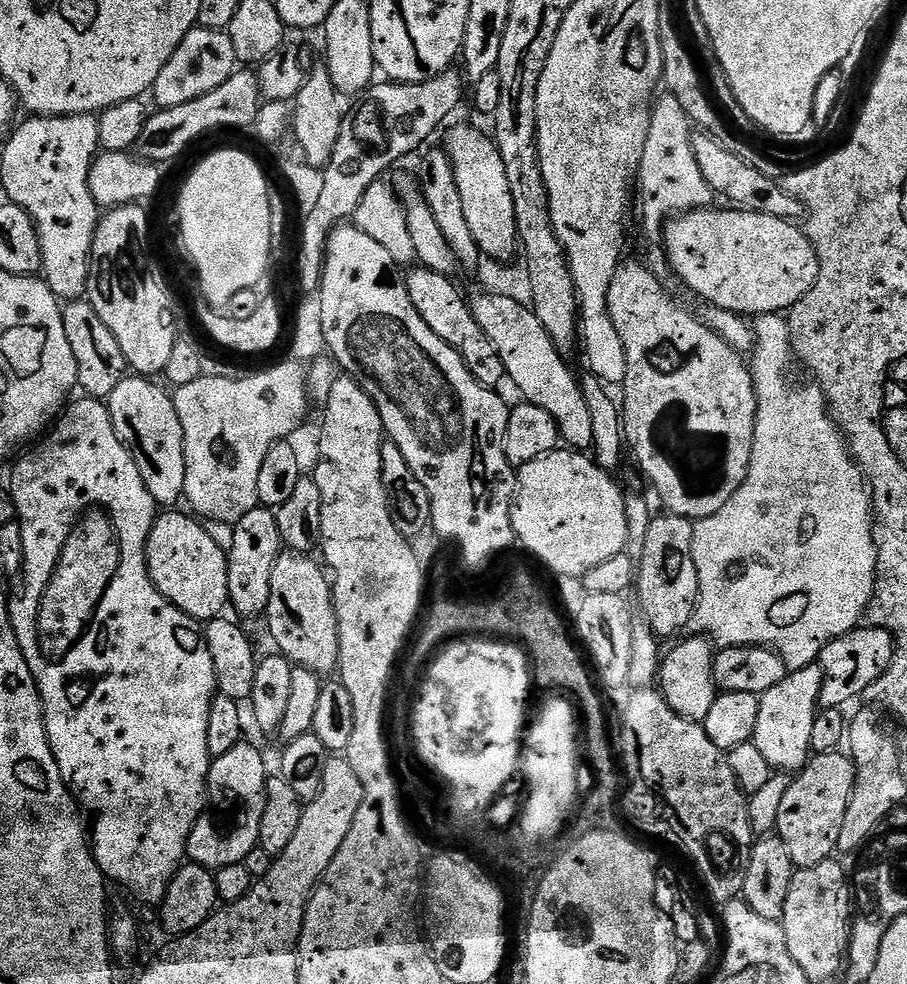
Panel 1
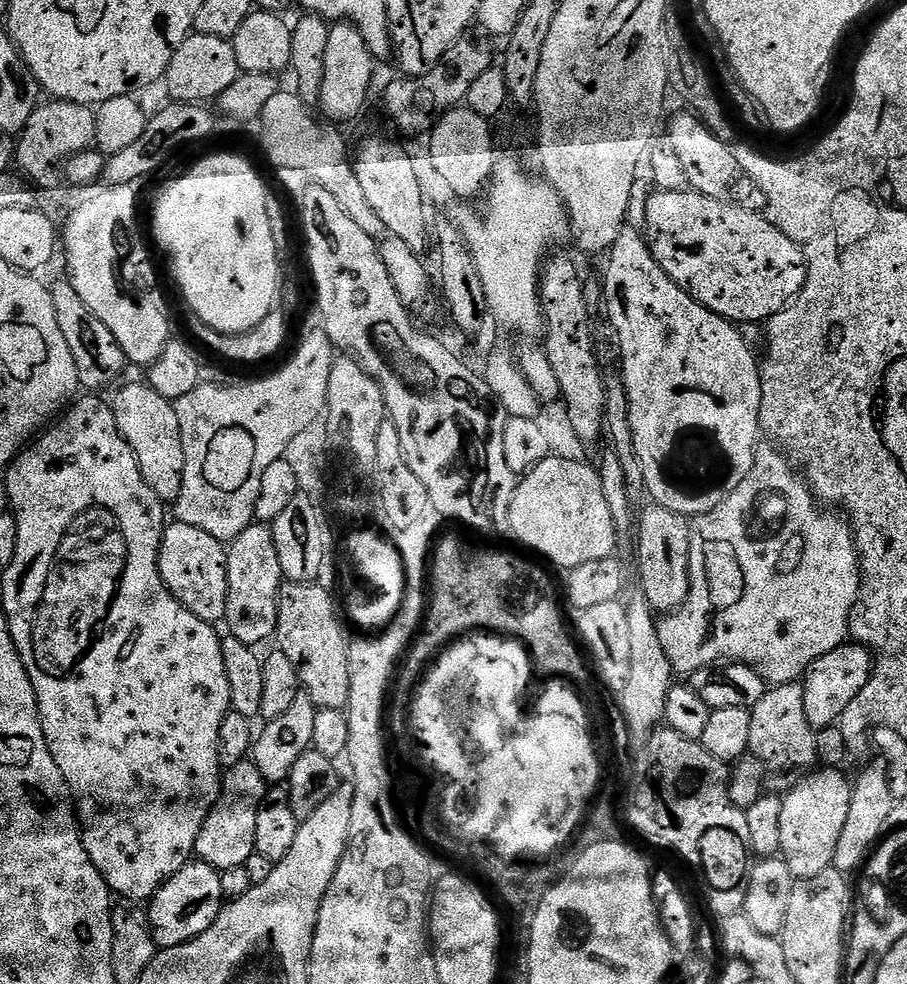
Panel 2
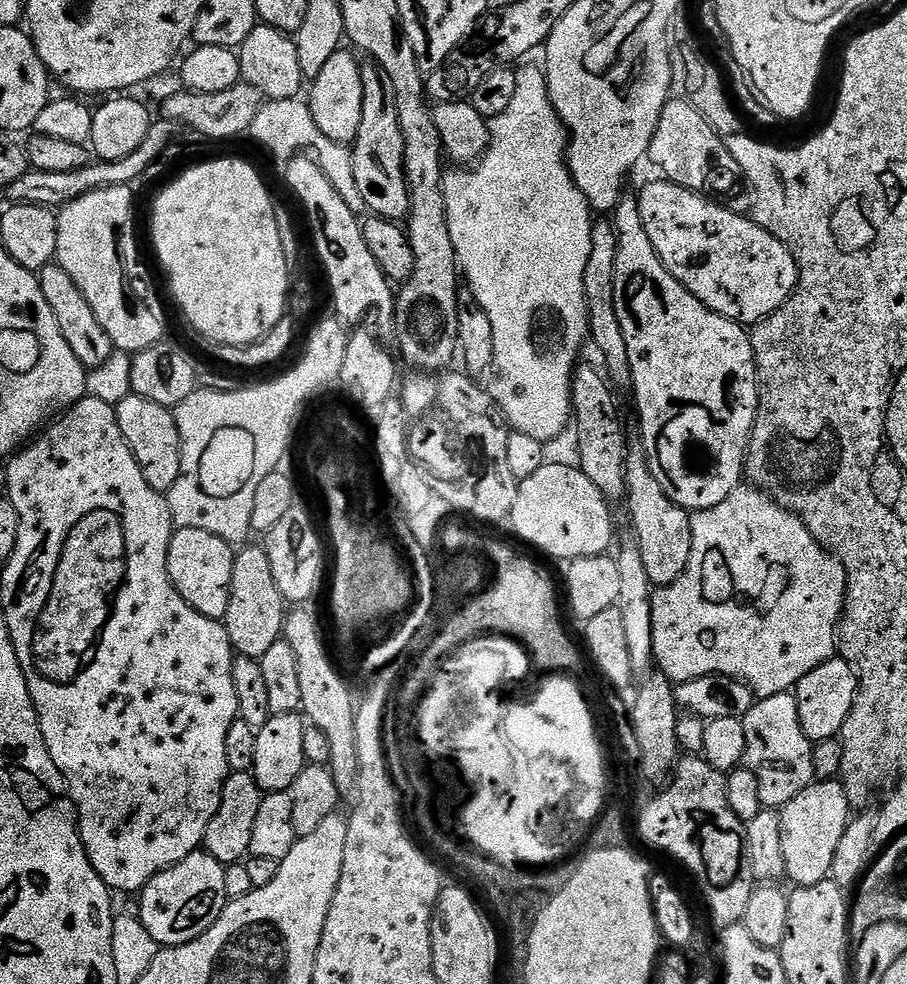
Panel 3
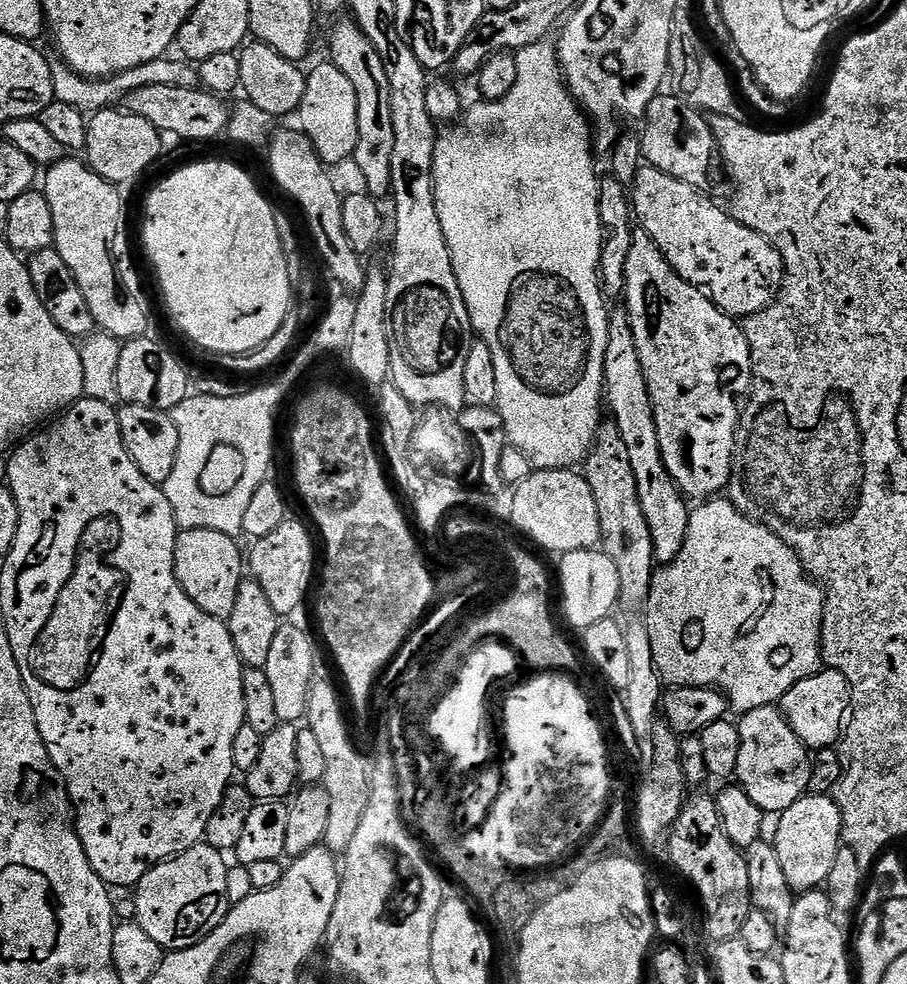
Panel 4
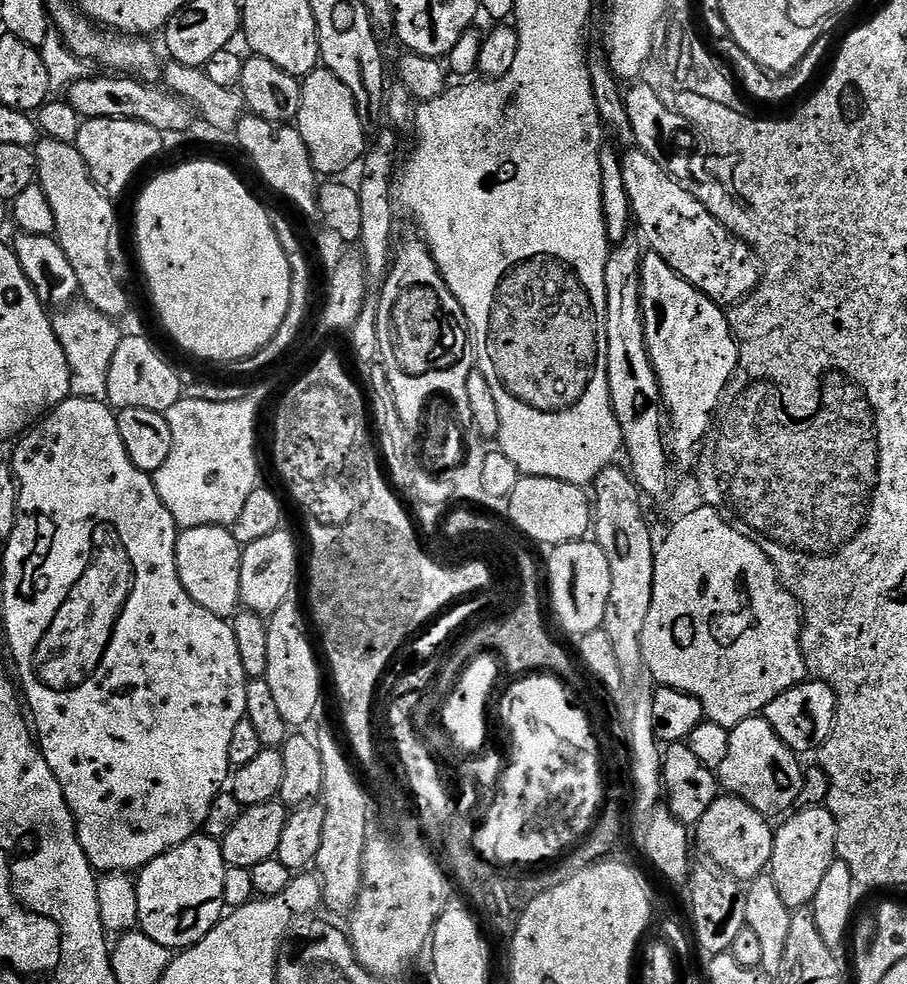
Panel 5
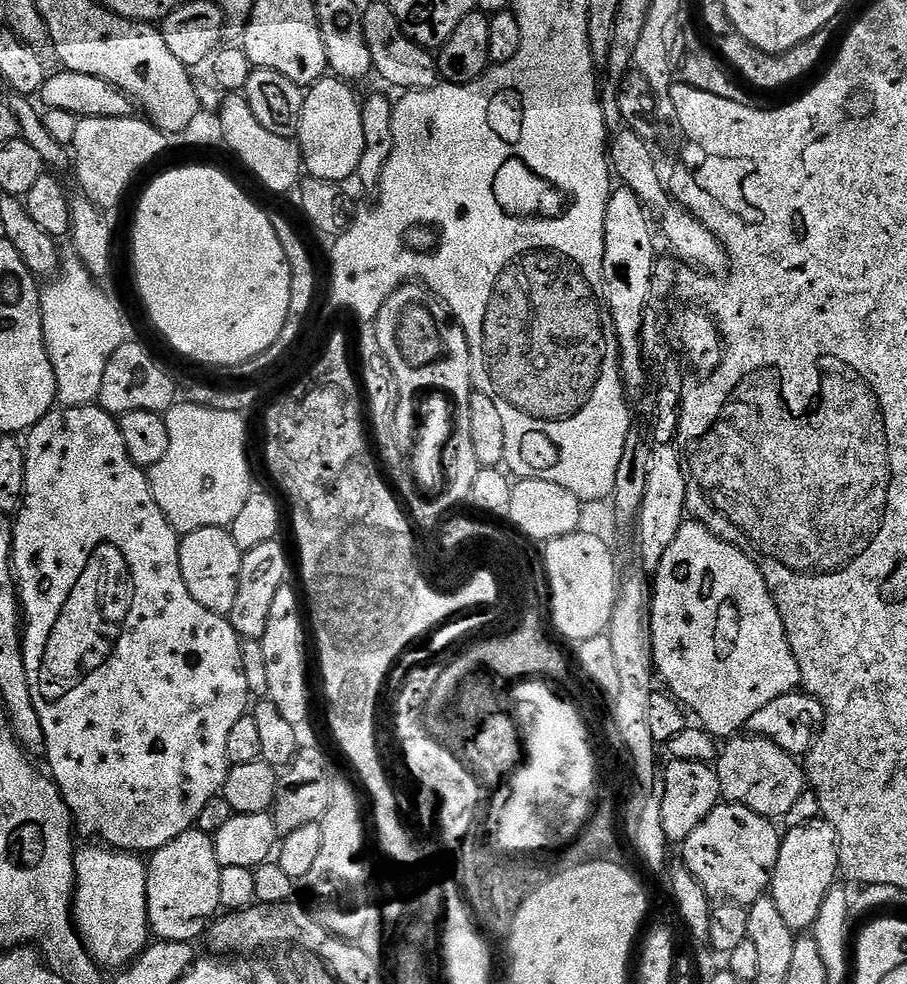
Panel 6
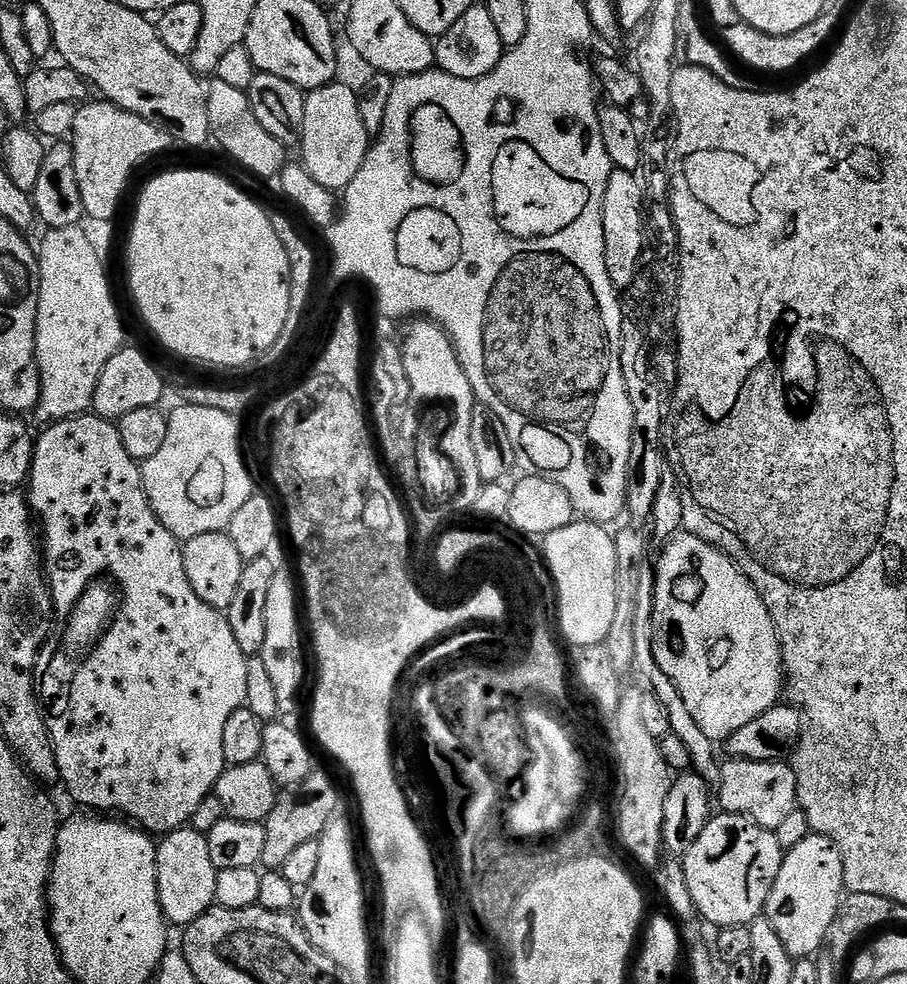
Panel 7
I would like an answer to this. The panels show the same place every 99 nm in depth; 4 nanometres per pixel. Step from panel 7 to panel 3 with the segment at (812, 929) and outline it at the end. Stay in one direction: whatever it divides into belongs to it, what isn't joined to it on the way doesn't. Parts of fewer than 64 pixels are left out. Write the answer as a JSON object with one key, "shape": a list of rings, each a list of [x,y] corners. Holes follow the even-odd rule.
{"shape":[[[839,779],[816,780],[779,809],[779,813],[784,876],[792,879],[791,883],[796,886],[814,886],[829,879],[834,850],[838,850],[838,842],[850,819],[850,805],[843,783]]]}

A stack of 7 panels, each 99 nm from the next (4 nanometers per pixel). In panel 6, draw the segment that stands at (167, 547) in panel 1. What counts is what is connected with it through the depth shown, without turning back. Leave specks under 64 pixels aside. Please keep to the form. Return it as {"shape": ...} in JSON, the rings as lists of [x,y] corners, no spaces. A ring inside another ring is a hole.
{"shape":[[[199,528],[187,533],[180,542],[182,578],[186,578],[190,594],[206,610],[222,617],[227,617],[230,606],[234,606],[243,557],[228,528]]]}

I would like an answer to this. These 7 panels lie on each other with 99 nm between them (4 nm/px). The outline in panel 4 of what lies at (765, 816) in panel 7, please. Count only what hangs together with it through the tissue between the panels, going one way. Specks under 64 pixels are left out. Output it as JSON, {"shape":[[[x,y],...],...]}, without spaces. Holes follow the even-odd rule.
{"shape":[[[762,706],[739,717],[735,783],[765,814],[784,812],[808,792],[812,762],[809,749],[798,738],[776,706]]]}

